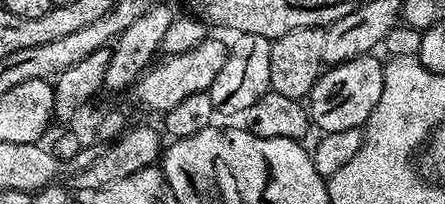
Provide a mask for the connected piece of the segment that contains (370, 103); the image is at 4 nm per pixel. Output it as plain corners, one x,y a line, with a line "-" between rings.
375,53
363,54
329,65
321,72
306,99
311,125
315,129
317,126
317,131
325,134
342,132
345,128
363,127
368,121
370,112
374,112
378,104
378,96
382,96
384,62
376,57

